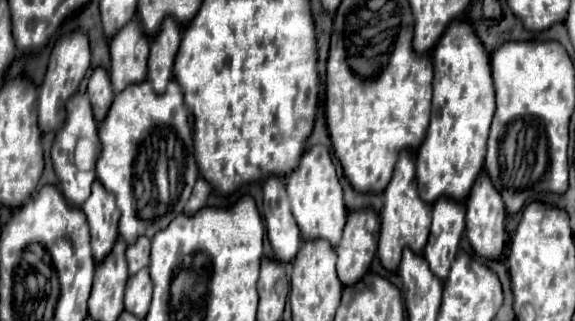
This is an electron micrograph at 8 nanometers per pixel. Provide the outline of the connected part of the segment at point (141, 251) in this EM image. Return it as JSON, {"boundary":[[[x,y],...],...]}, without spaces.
{"boundary":[[[140,237],[134,245],[128,245],[126,249],[126,261],[130,275],[136,275],[140,269],[150,265],[150,239]]]}

